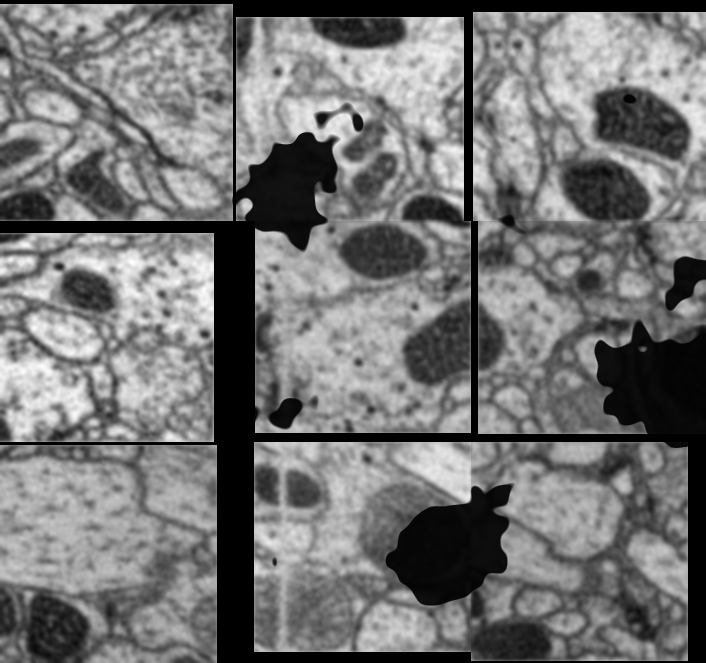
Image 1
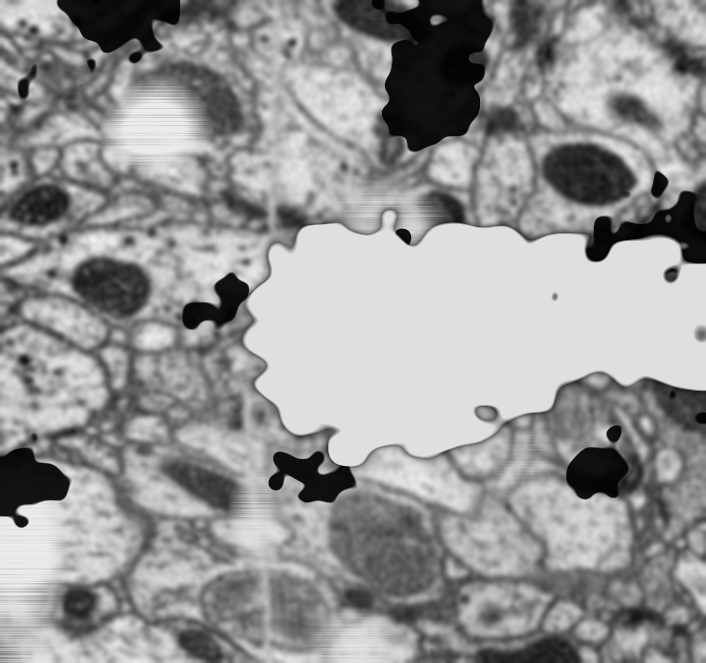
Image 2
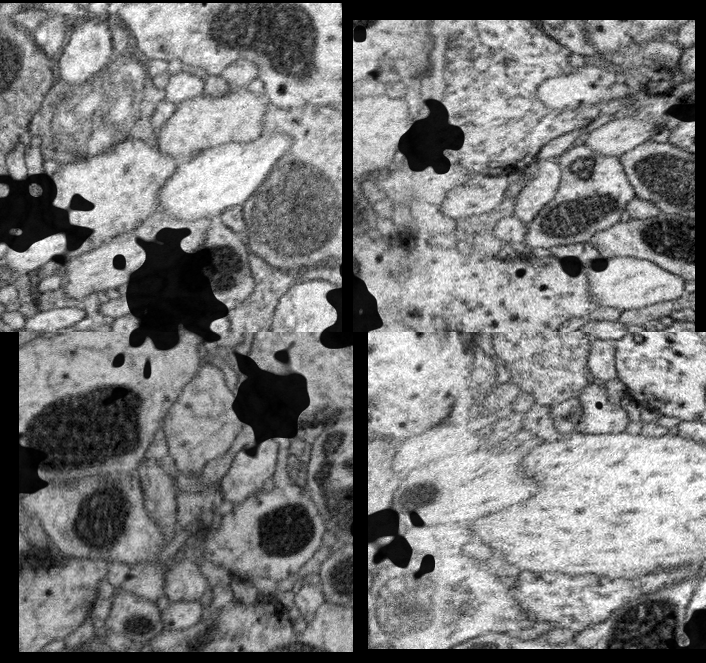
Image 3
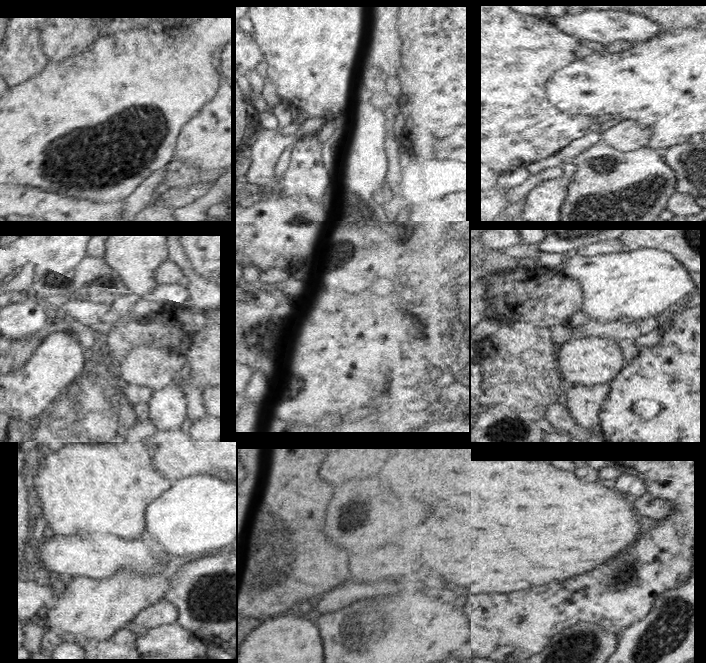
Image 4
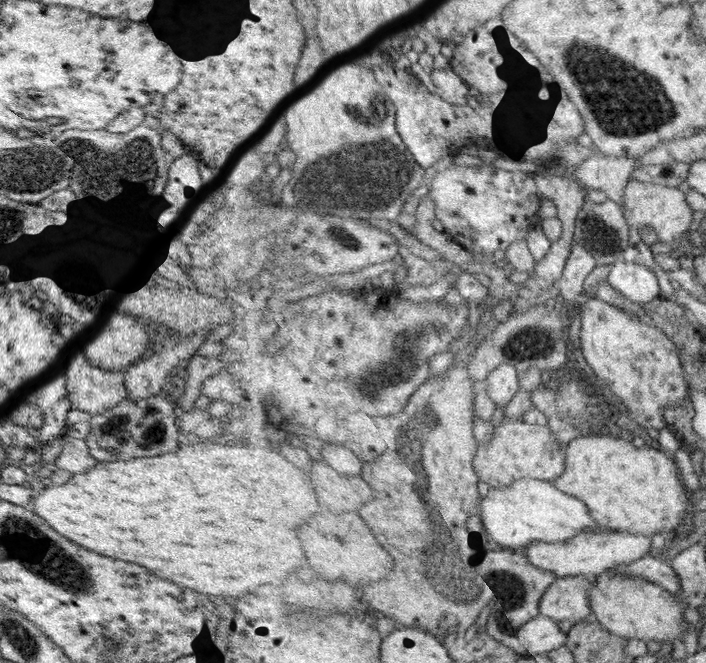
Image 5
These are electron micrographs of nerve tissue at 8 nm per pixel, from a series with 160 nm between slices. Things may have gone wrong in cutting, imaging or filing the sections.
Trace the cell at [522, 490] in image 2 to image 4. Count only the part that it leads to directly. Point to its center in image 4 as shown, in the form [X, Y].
[103, 487]

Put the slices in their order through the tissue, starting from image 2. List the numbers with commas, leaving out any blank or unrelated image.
2, 1, 3, 4, 5

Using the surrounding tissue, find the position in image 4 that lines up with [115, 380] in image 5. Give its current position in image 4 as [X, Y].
[566, 402]

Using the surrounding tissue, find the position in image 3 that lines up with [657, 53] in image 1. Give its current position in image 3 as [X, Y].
[66, 357]

